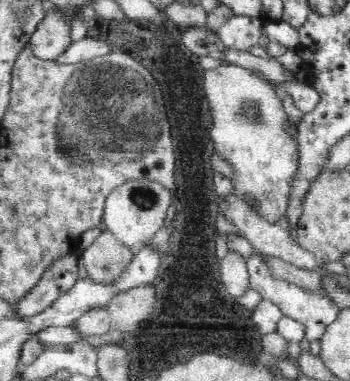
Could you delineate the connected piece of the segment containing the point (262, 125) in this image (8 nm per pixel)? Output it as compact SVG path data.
M236 64L205 70L204 90L212 102L210 108L214 106L214 147L236 167L233 192L242 198L255 196L259 204L255 212L275 222L276 217L284 214L287 182L295 167L296 144L296 140L287 140L279 128L287 115L278 94Z

